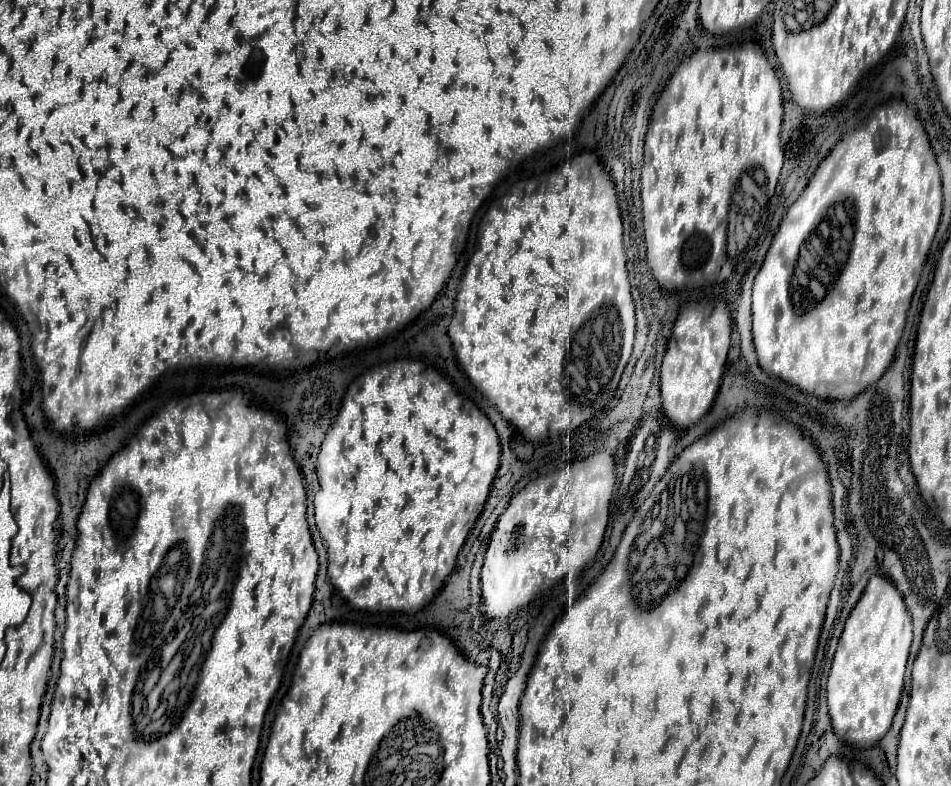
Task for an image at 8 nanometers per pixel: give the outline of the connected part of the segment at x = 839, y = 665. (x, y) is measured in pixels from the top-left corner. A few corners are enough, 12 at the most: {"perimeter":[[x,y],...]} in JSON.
{"perimeter":[[872,576],[826,686],[842,742],[872,748],[904,688],[912,622]]}

